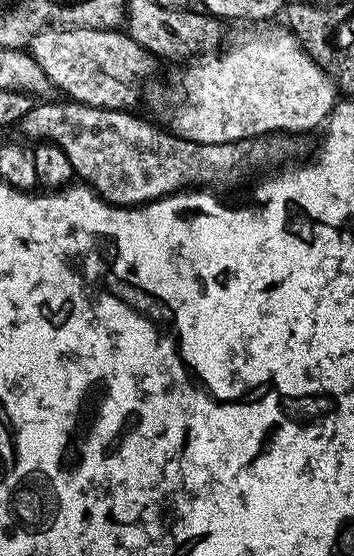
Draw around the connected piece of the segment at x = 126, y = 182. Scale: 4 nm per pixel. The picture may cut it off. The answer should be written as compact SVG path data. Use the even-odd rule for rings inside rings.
M48 102L33 103L30 114L20 120L19 131L24 131L29 141L58 145L66 158L70 158L73 173L101 198L117 206L149 204L152 200L171 196L173 192L228 184L238 179L244 168L251 164L280 160L284 152L292 148L293 137L288 134L261 136L229 144L199 144L175 136L159 123L139 120L128 110L95 108L75 102L44 103Z

